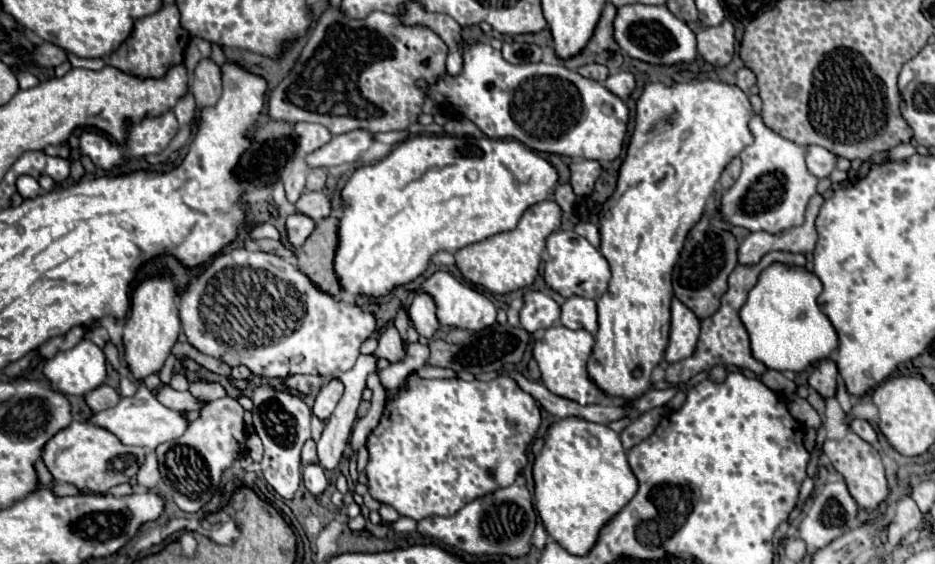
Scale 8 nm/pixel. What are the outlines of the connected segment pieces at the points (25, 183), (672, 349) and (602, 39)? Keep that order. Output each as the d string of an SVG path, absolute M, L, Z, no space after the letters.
M22 175L22 177L18 179L16 187L18 187L18 193L20 193L24 199L34 199L36 195L40 195L40 185L38 185L38 181L36 181L34 177L30 177L30 175Z
M676 297L672 299L672 323L670 323L670 339L664 351L664 359L668 363L682 361L692 355L700 335L700 319Z
M606 3L588 45L570 59L560 59L560 57L556 57L556 59L562 61L568 69L576 69L586 63L600 63L600 65L606 65L610 69L610 73L618 73L620 65L622 65L622 49L616 45L616 41L612 41L614 15L616 15L616 7Z

